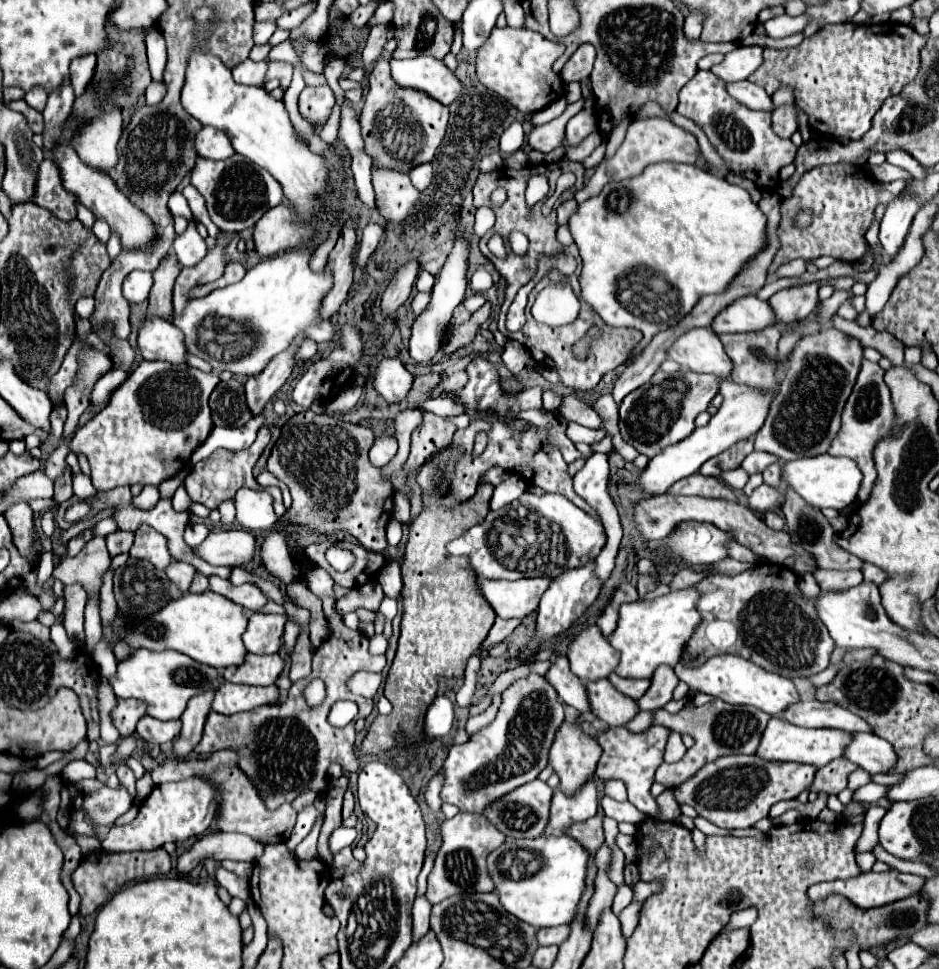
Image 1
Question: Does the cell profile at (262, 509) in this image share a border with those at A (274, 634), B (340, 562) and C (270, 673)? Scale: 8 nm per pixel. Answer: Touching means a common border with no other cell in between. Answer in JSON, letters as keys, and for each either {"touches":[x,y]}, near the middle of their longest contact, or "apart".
{"A":"apart","B":"apart","C":"apart"}

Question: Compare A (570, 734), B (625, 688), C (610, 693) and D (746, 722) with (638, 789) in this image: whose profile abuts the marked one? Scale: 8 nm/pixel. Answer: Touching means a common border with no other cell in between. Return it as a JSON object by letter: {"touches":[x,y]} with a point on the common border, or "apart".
{"A":{"touches":[600,754]},"B":"apart","C":{"touches":[615,726]},"D":{"touches":[661,725]}}

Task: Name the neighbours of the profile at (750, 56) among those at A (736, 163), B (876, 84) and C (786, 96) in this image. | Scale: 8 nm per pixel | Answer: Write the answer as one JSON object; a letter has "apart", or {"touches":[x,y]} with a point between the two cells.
{"A":{"touches":[717,76]},"B":{"touches":[759,65]},"C":"apart"}

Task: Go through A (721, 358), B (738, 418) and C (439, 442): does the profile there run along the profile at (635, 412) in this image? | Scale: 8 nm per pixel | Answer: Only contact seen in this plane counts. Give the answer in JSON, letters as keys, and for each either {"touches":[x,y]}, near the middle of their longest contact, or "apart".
{"A":{"touches":[701,372]},"B":{"touches":[673,443]},"C":"apart"}

